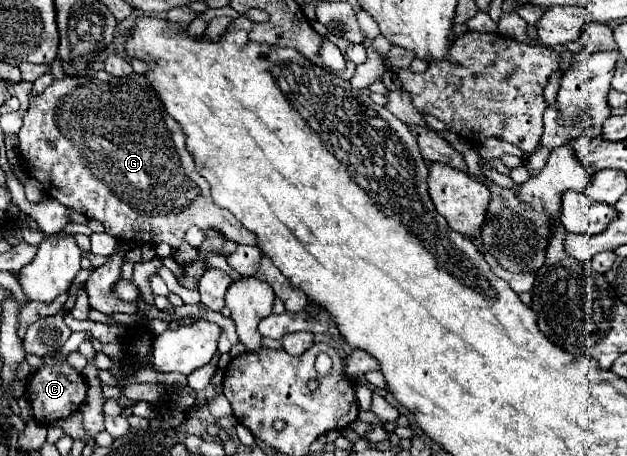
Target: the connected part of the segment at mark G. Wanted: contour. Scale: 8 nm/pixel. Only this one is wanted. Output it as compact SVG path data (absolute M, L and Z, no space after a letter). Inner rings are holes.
M97 71L81 79L55 79L39 97L29 96L29 111L25 113L23 127L17 135L21 157L27 163L25 169L41 183L43 191L61 193L51 197L89 219L101 221L105 233L117 239L179 247L181 255L177 259L183 263L195 257L193 247L185 241L185 233L191 225L215 229L239 245L257 245L253 233L243 229L227 209L221 209L211 201L209 185L197 175L195 161L185 149L185 135L179 123L167 115L145 75L133 73L127 79L117 79L105 71Z

